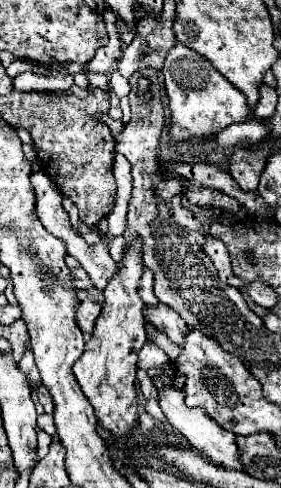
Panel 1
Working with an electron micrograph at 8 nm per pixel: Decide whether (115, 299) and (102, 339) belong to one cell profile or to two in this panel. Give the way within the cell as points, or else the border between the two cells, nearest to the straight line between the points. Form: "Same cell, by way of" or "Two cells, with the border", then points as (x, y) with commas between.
Same cell, by way of (114, 319)

